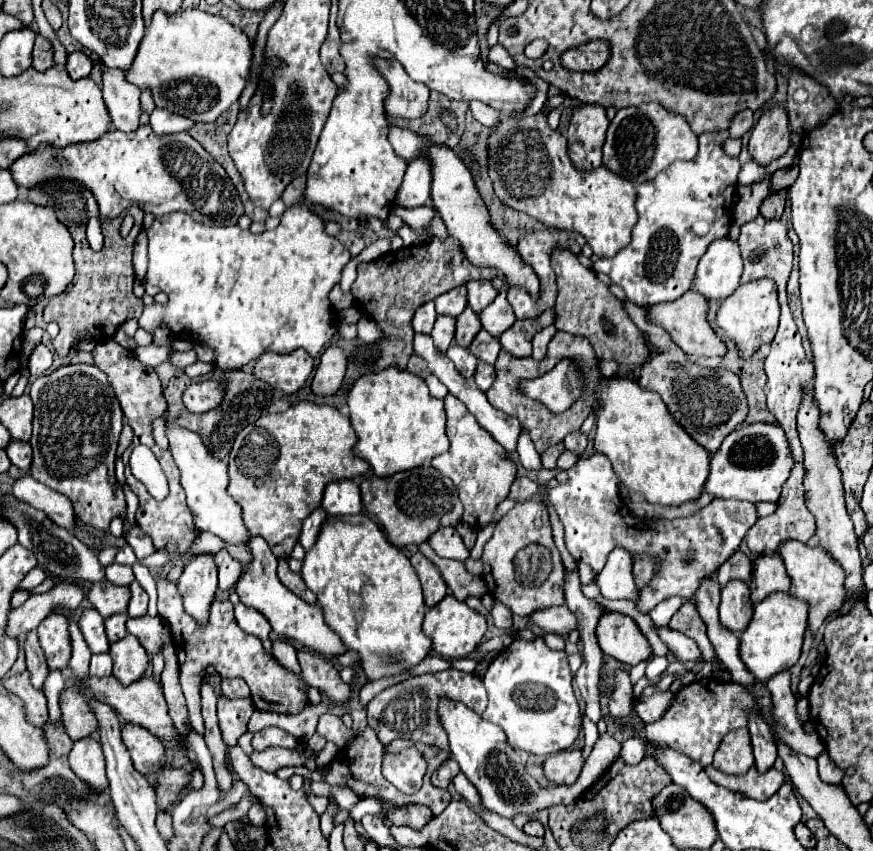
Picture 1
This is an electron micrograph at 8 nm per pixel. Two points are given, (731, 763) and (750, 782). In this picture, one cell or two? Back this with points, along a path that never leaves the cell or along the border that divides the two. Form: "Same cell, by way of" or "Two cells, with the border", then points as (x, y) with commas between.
Two cells, with the border (712, 765), (714, 768), (729, 775), (745, 774), (755, 765)

